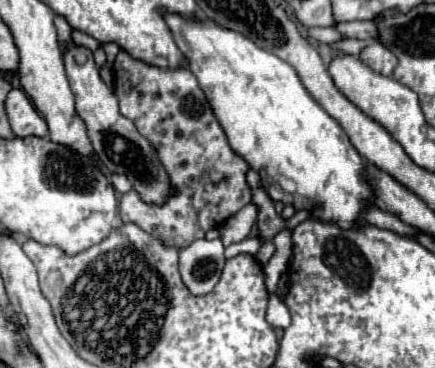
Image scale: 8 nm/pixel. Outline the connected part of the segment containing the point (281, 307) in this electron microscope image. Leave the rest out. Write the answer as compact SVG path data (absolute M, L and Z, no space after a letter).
M270 294L268 298L268 310L266 310L266 322L274 328L288 328L290 326L290 312L288 306L282 302L280 296Z

